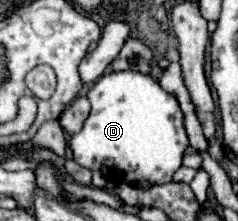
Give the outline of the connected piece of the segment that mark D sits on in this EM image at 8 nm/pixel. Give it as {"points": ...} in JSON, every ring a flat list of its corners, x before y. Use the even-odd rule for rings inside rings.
{"points":[[125,70,101,76,87,92,91,114,81,132,71,136,73,160,89,170,101,170,115,184,165,184,181,166,189,138,183,112,175,96,167,94,151,76]]}

